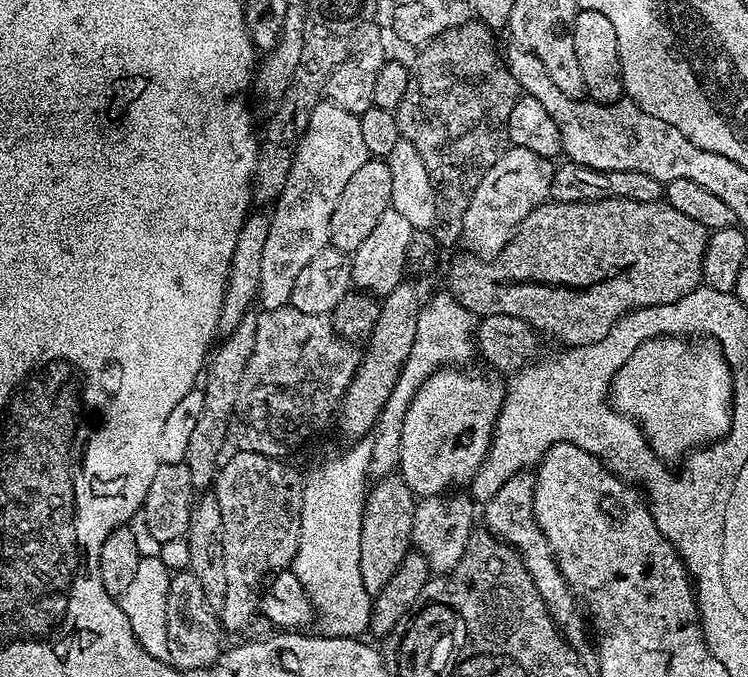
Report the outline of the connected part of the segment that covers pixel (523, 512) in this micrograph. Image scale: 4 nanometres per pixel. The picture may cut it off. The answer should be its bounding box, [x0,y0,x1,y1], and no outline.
[482,470,590,650]

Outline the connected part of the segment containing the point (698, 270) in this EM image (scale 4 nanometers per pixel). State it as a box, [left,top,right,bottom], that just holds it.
[447,200,709,344]

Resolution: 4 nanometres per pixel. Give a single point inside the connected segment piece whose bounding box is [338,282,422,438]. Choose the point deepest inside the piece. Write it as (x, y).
(393, 335)

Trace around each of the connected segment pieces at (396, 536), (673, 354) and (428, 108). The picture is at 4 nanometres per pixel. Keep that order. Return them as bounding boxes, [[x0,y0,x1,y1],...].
[[361,474,416,598],[610,336,732,462],[394,18,521,246]]

